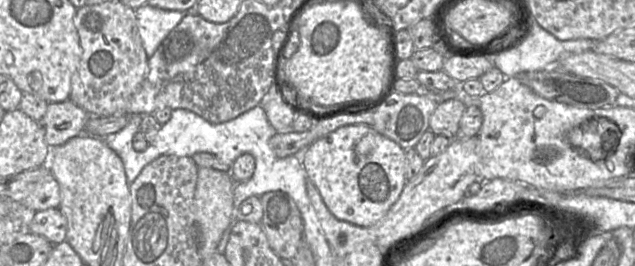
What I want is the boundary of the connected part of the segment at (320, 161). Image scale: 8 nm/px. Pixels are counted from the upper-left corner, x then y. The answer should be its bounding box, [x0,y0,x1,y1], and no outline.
[301,124,406,227]

